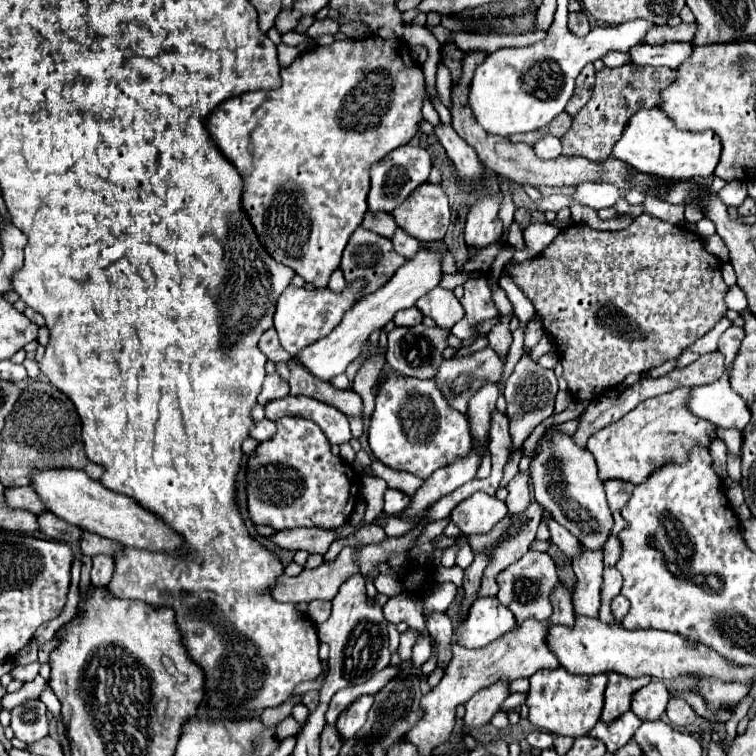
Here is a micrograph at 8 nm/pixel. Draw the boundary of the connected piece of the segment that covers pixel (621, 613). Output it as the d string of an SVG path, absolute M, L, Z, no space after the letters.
M618 595L618 597L612 601L612 615L614 615L614 619L620 623L622 617L626 617L626 613L628 613L628 601L626 601L626 597Z

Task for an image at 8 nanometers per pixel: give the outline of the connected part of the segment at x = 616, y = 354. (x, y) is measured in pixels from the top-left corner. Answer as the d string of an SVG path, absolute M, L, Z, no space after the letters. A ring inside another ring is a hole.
M648 213L636 217L626 229L618 231L618 233L610 233L610 231L596 231L588 225L580 225L580 223L574 223L566 229L562 229L556 239L536 257L536 259L528 259L528 261L522 261L518 265L510 265L508 267L514 283L518 285L518 289L532 301L536 313L542 315L544 319L544 331L554 339L556 343L556 351L558 355L562 357L562 365L564 365L564 379L568 381L568 389L572 391L572 395L576 399L596 399L600 397L606 389L612 389L612 387L618 387L624 377L636 373L636 375L642 375L642 373L648 373L650 369L662 365L664 361L670 361L670 359L678 359L680 353L690 347L696 339L704 337L728 311L726 307L726 301L724 301L724 295L728 293L728 285L724 283L722 279L722 271L720 271L720 261L710 255L706 249L704 249L704 243L698 235L686 231L684 227L680 225L672 225L672 223L666 223L662 219L656 219Z

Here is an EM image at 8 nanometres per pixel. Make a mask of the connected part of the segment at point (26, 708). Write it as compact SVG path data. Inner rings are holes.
M24 701L22 705L14 707L10 727L14 731L14 737L24 743L40 741L48 735L46 705L42 701Z

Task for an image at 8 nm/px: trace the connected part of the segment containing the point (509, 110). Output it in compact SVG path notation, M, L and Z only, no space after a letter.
M556 11L546 39L528 47L498 49L476 67L468 95L476 121L488 133L502 137L546 127L558 113L564 111L572 97L574 81L586 63L602 59L610 51L628 51L642 41L650 27L650 21L634 19L622 25L602 25L594 31L594 35L576 37L568 31L568 17L558 17Z

